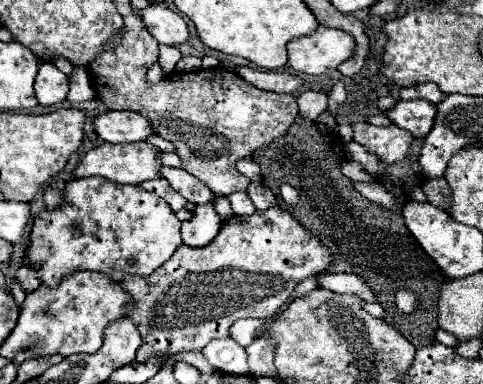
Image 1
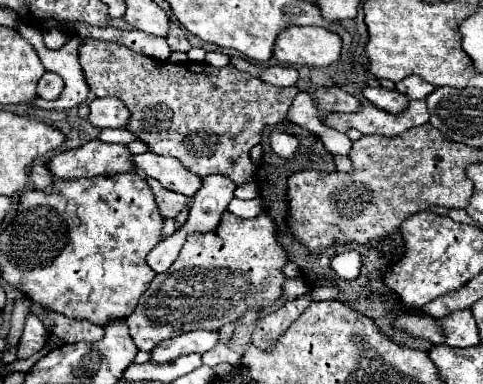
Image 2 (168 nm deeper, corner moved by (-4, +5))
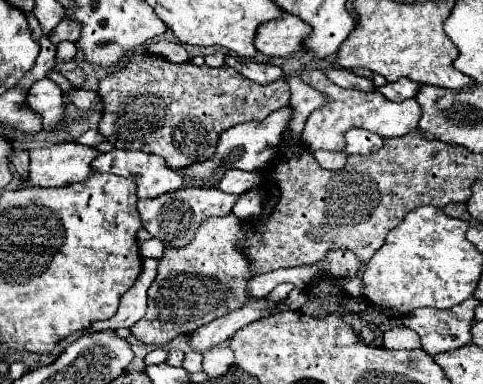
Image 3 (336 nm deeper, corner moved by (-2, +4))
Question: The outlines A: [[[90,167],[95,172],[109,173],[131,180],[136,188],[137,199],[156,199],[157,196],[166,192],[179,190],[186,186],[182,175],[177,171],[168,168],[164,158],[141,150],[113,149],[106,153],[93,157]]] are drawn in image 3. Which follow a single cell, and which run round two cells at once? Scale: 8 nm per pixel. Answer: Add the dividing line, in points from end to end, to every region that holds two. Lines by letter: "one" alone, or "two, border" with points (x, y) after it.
A: one

